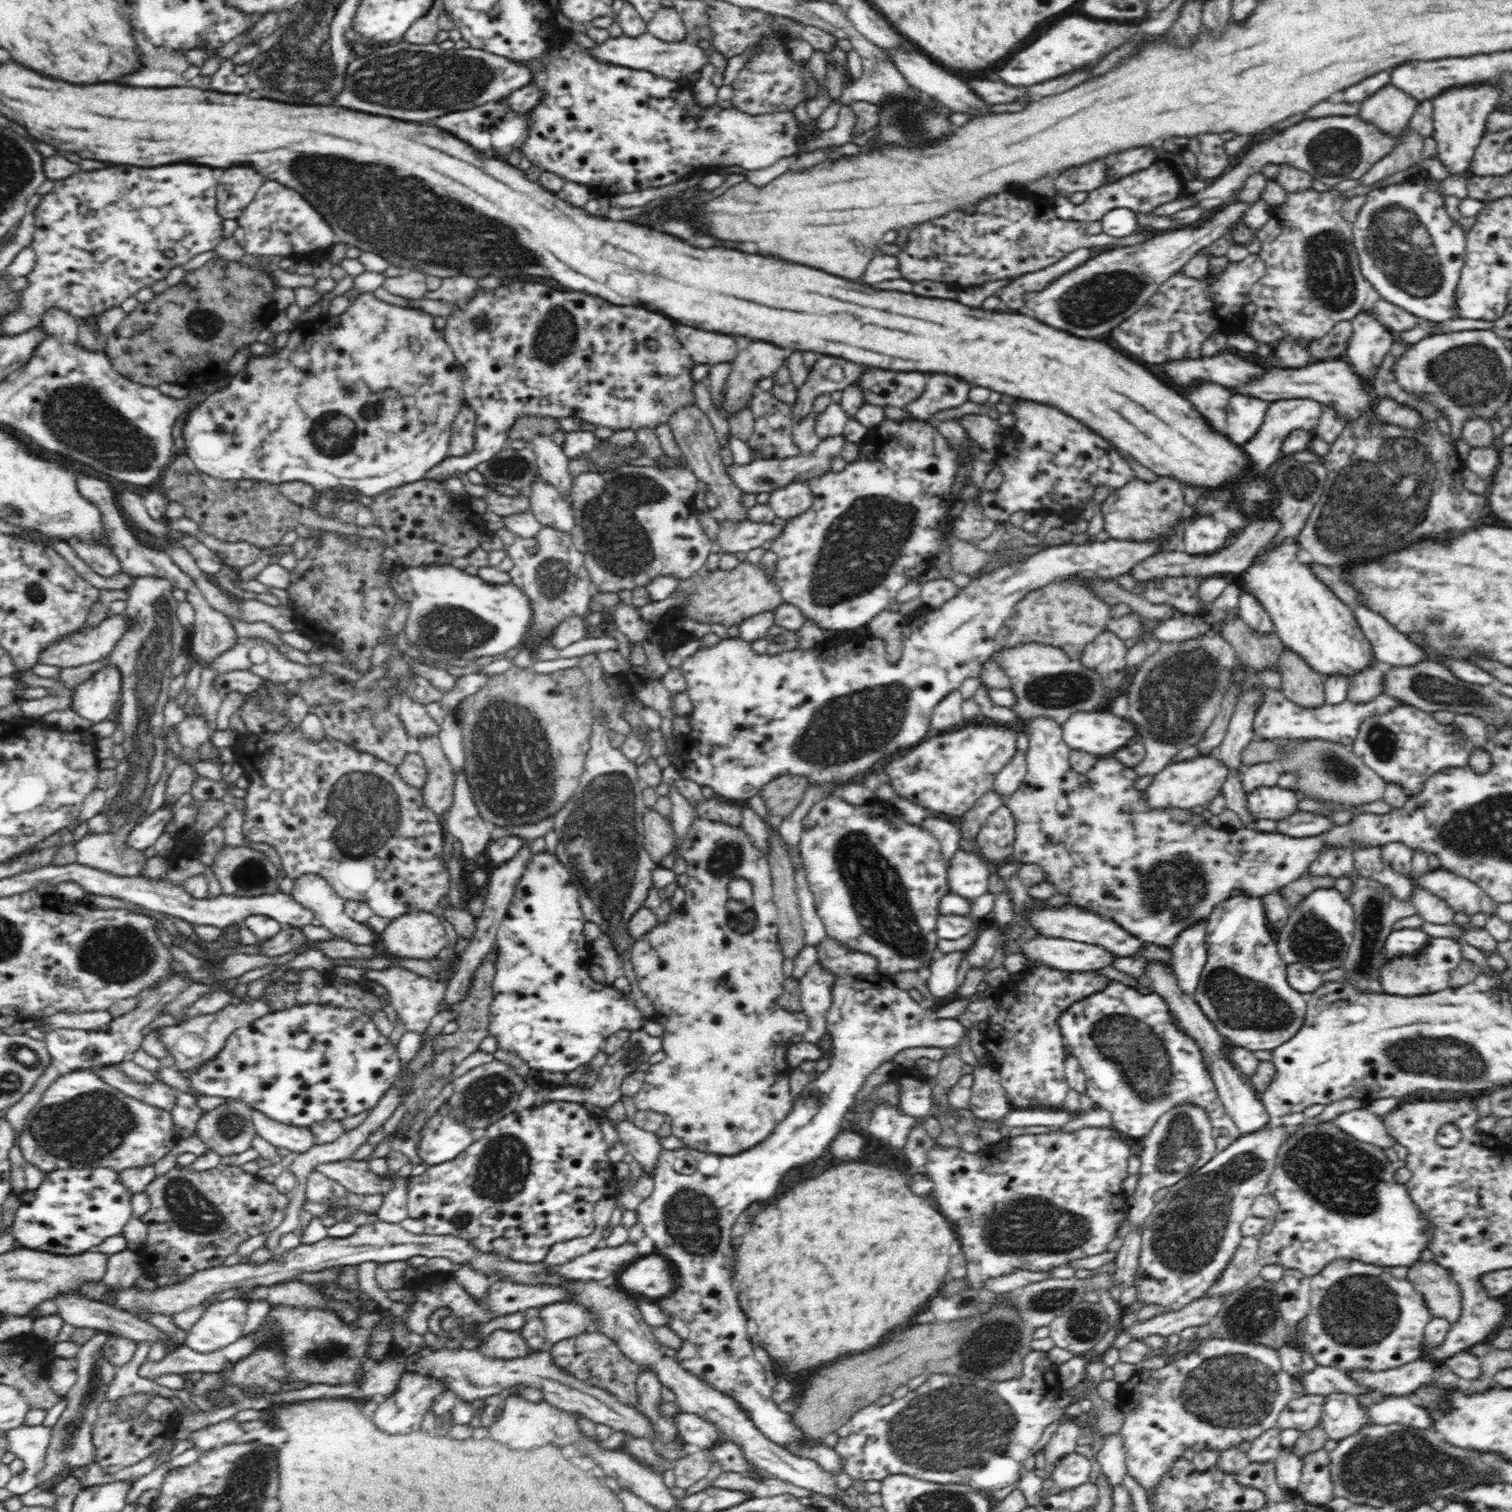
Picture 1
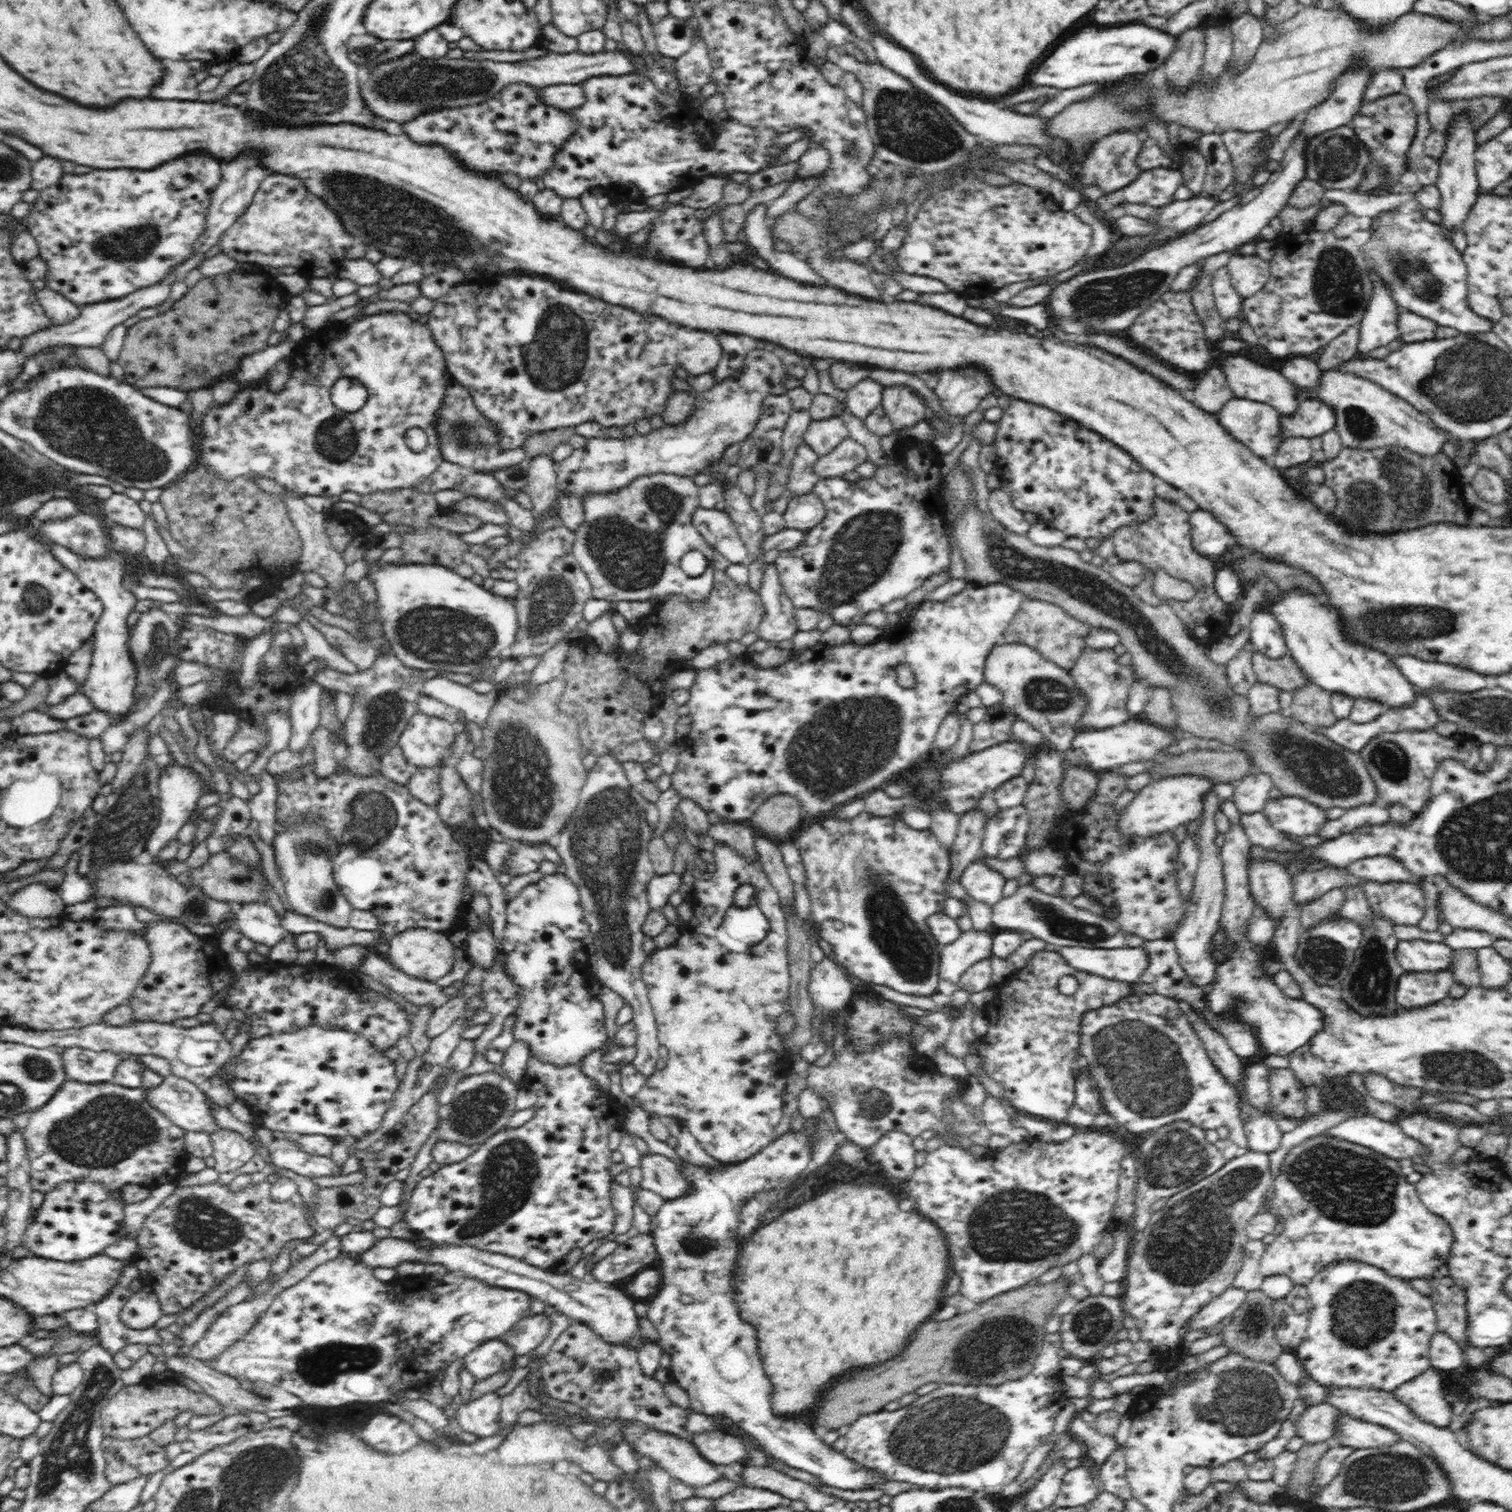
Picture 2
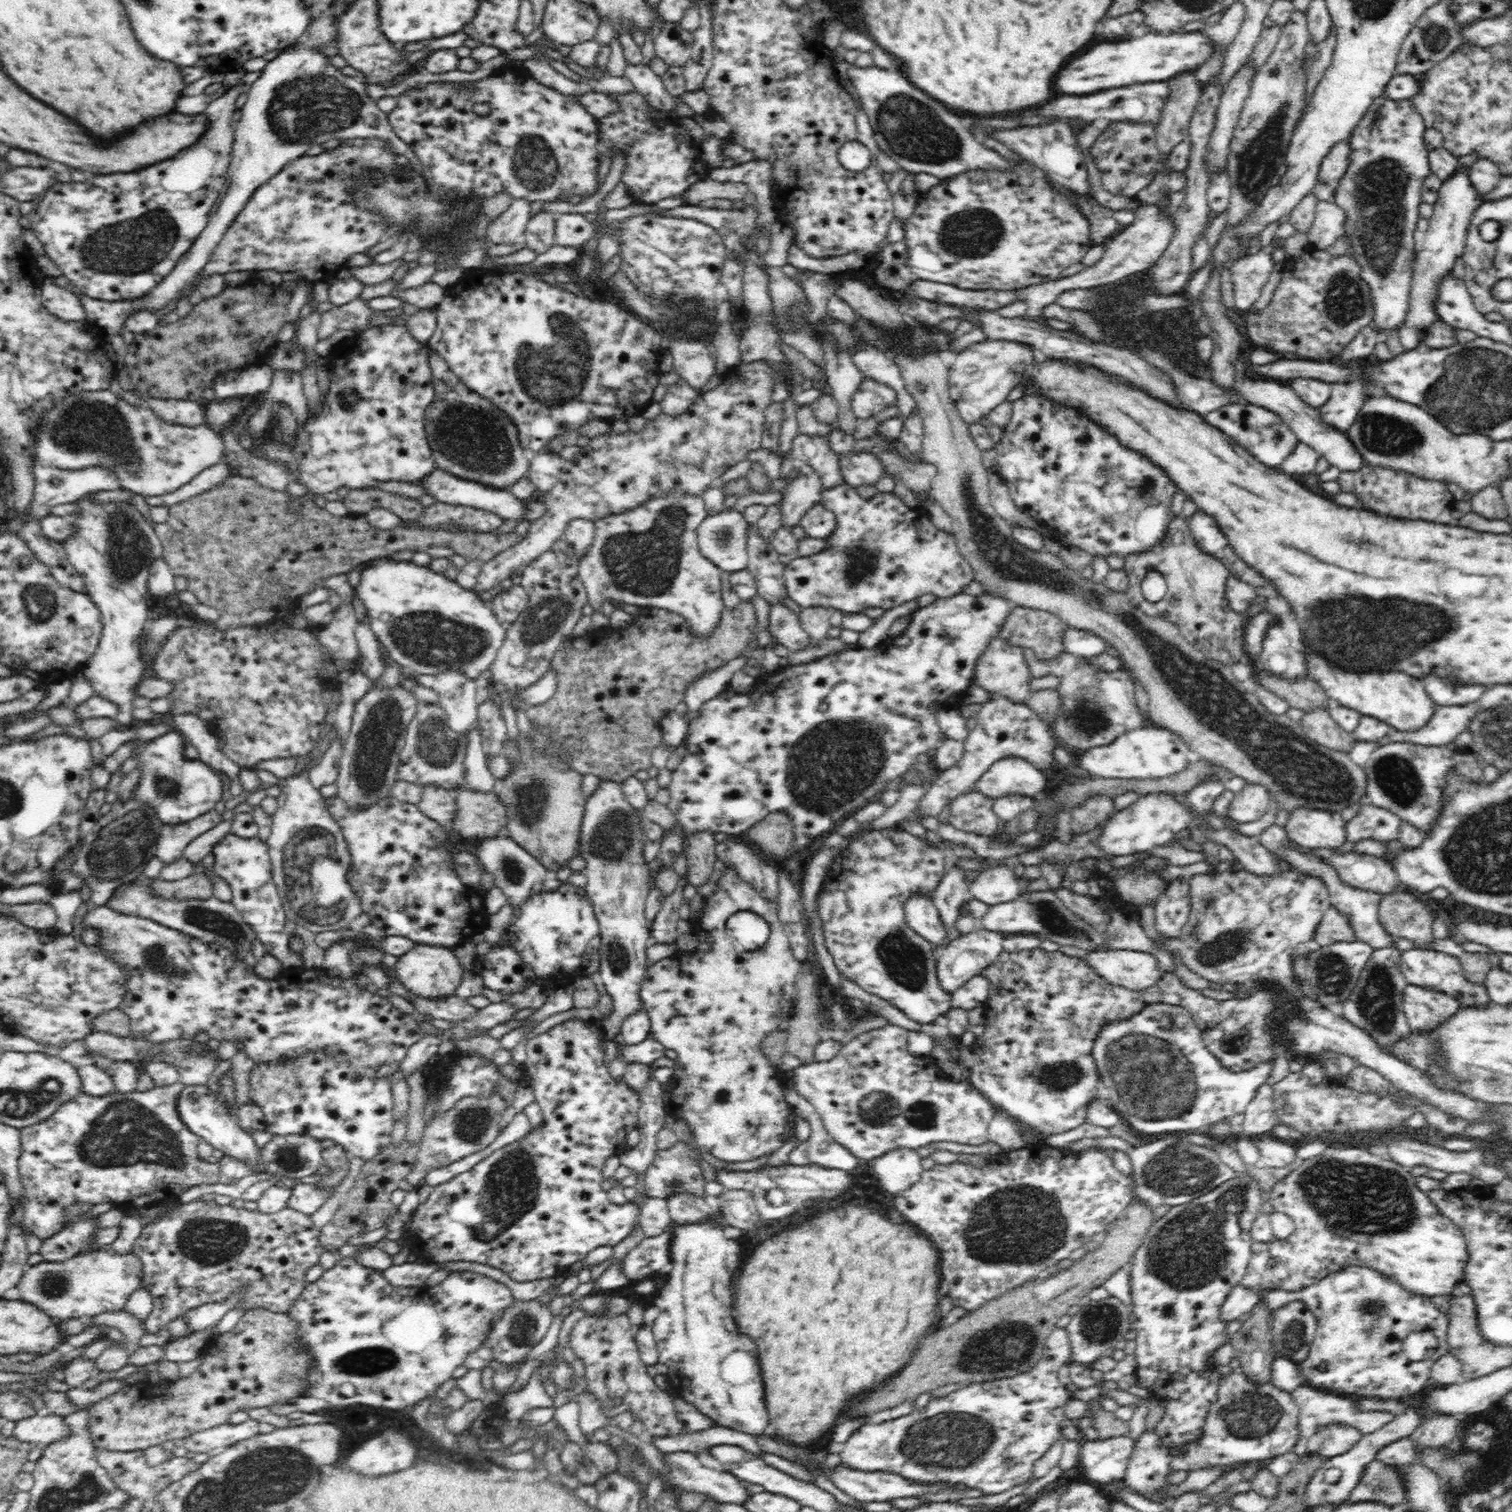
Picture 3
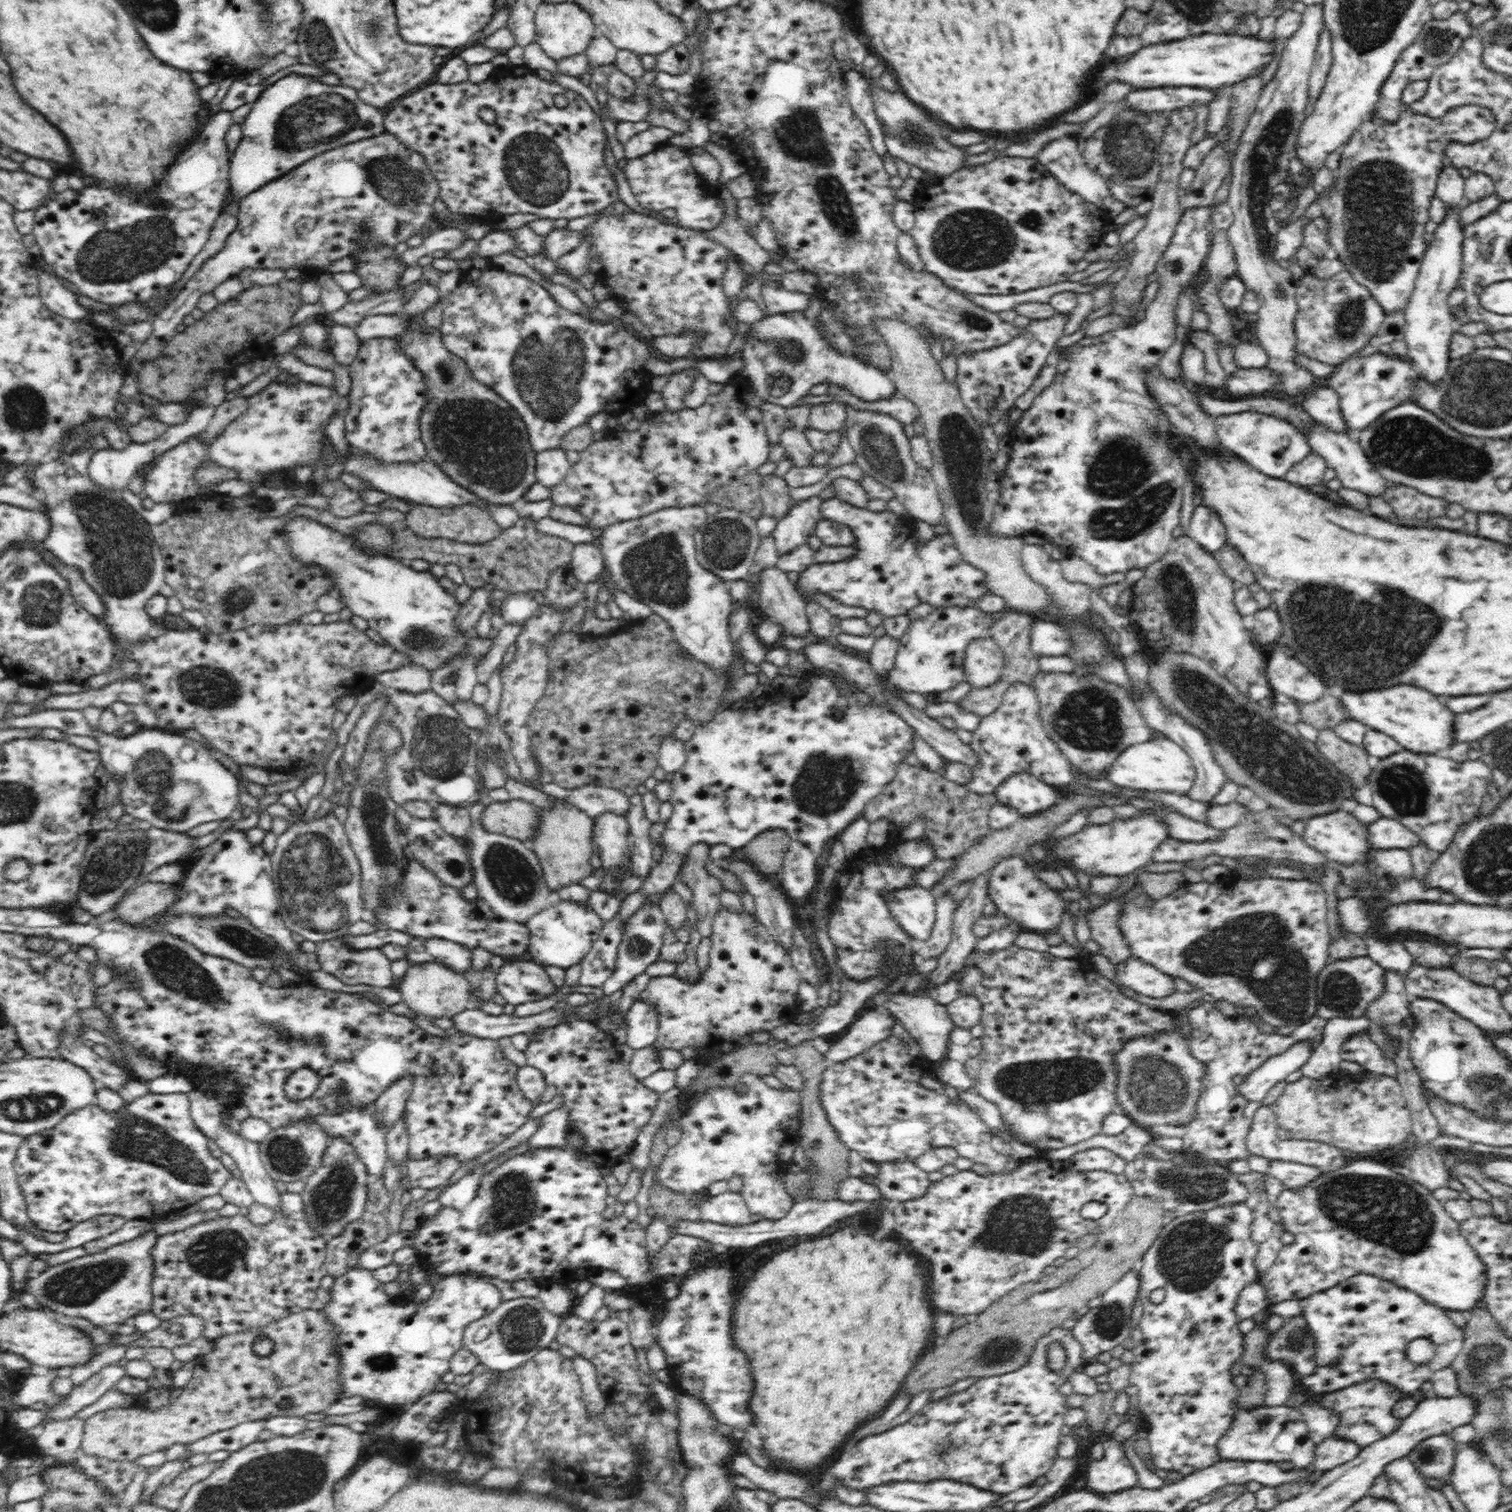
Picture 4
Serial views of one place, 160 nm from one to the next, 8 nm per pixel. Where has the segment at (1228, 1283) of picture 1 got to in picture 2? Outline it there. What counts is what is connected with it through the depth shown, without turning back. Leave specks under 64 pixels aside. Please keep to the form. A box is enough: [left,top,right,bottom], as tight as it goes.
[1232,1239,1266,1291]

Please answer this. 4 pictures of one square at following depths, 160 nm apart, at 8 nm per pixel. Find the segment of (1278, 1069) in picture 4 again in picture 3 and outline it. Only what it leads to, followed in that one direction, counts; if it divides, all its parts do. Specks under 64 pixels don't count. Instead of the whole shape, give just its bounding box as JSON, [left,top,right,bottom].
[1092,1002,1274,1134]

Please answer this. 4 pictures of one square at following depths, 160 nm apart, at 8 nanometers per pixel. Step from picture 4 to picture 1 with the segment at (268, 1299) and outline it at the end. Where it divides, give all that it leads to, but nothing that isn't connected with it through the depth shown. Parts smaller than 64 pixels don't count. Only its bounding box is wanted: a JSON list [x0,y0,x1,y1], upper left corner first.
[135,1164,289,1287]

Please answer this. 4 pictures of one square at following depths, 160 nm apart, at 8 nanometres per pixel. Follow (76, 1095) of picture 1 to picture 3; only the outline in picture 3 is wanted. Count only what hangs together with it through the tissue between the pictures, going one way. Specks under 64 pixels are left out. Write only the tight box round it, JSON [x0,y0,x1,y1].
[18,1081,219,1240]

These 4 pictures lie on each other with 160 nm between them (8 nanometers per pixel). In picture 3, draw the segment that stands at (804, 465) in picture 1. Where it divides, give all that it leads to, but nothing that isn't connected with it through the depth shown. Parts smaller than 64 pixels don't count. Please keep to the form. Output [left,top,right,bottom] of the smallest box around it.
[840,451,884,487]

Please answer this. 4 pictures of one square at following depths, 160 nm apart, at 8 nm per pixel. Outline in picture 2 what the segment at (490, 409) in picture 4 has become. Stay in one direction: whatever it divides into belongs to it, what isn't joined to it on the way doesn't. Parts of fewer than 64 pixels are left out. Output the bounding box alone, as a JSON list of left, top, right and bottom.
[436,376,527,473]

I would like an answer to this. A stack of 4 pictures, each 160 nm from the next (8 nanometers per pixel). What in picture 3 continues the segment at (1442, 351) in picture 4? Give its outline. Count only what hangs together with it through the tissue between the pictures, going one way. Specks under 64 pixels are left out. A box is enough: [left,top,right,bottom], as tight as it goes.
[1398,164,1483,350]

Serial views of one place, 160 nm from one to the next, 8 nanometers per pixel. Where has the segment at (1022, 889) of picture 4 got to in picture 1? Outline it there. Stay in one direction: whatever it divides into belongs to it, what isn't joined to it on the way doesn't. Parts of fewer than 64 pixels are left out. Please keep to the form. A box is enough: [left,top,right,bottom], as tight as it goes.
[947,849,990,900]

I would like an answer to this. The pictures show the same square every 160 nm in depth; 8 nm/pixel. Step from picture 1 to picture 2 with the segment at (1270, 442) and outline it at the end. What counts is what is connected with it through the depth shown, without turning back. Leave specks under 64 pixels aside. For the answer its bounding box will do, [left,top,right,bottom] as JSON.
[1281,398,1335,439]

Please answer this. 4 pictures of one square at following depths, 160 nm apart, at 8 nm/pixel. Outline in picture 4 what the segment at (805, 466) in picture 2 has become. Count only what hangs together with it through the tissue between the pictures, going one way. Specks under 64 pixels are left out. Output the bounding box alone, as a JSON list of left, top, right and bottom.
[773,496,822,556]

